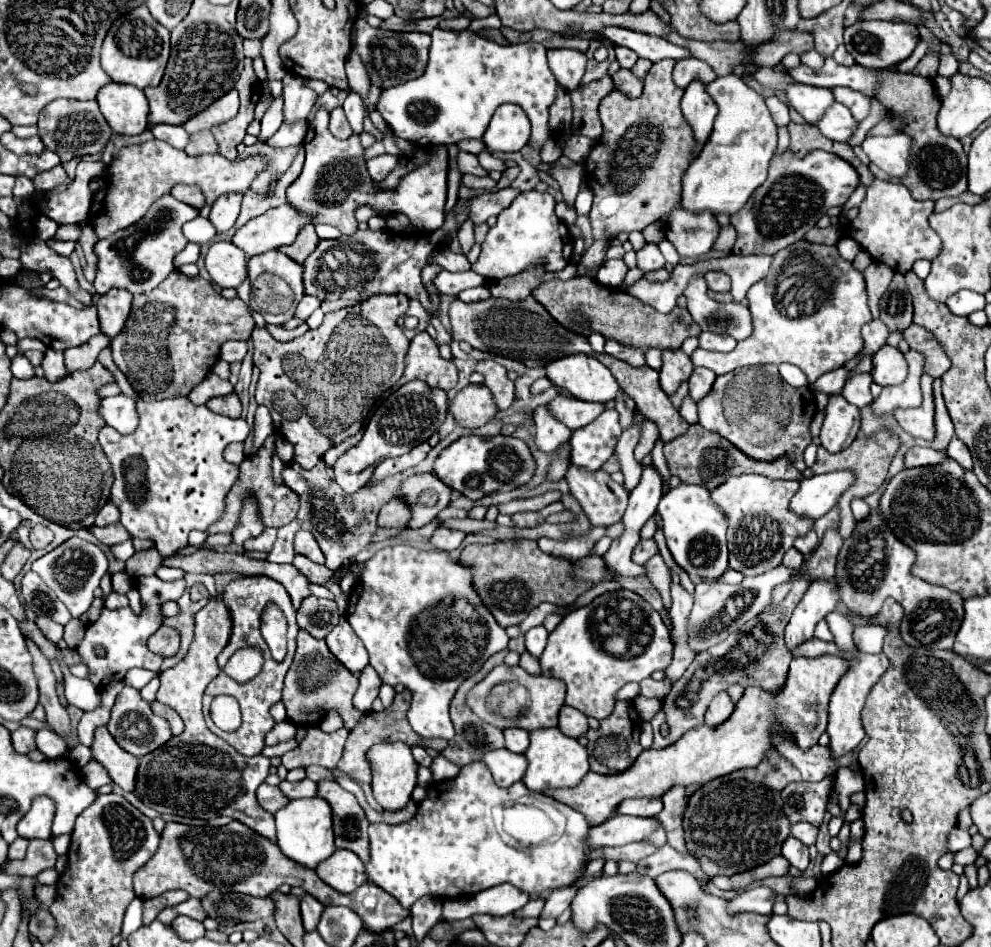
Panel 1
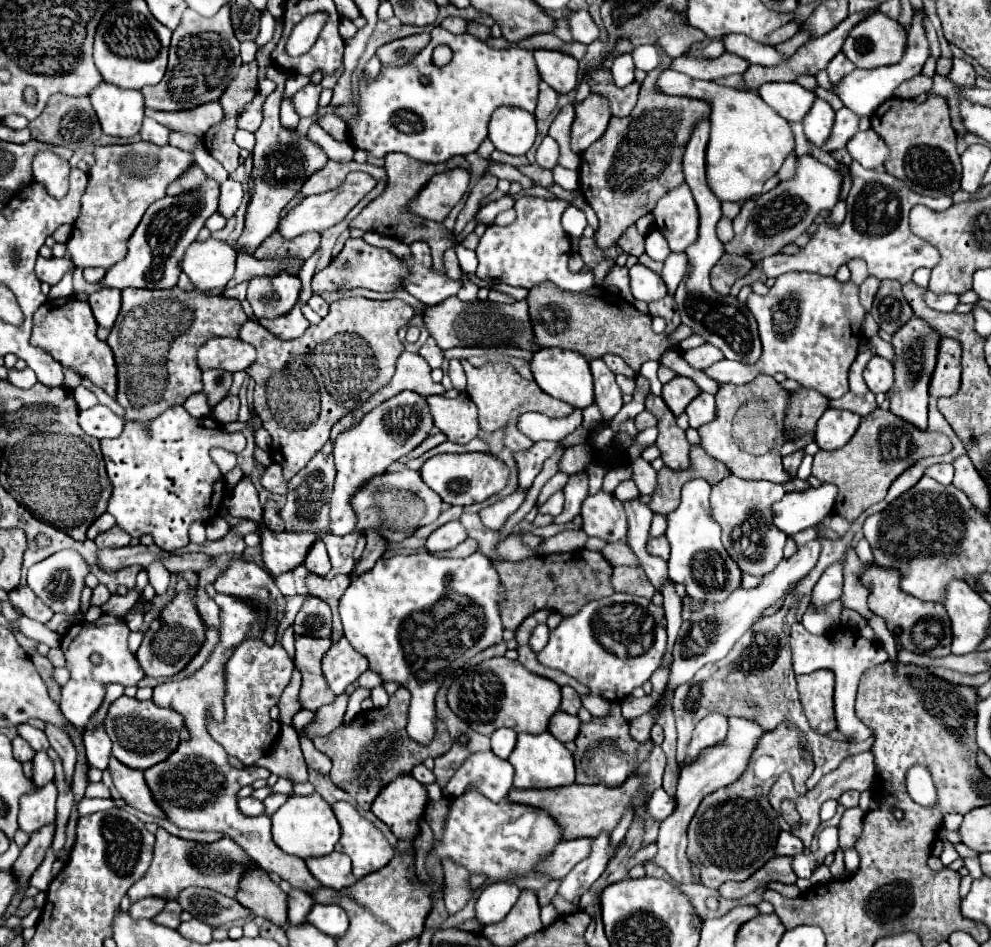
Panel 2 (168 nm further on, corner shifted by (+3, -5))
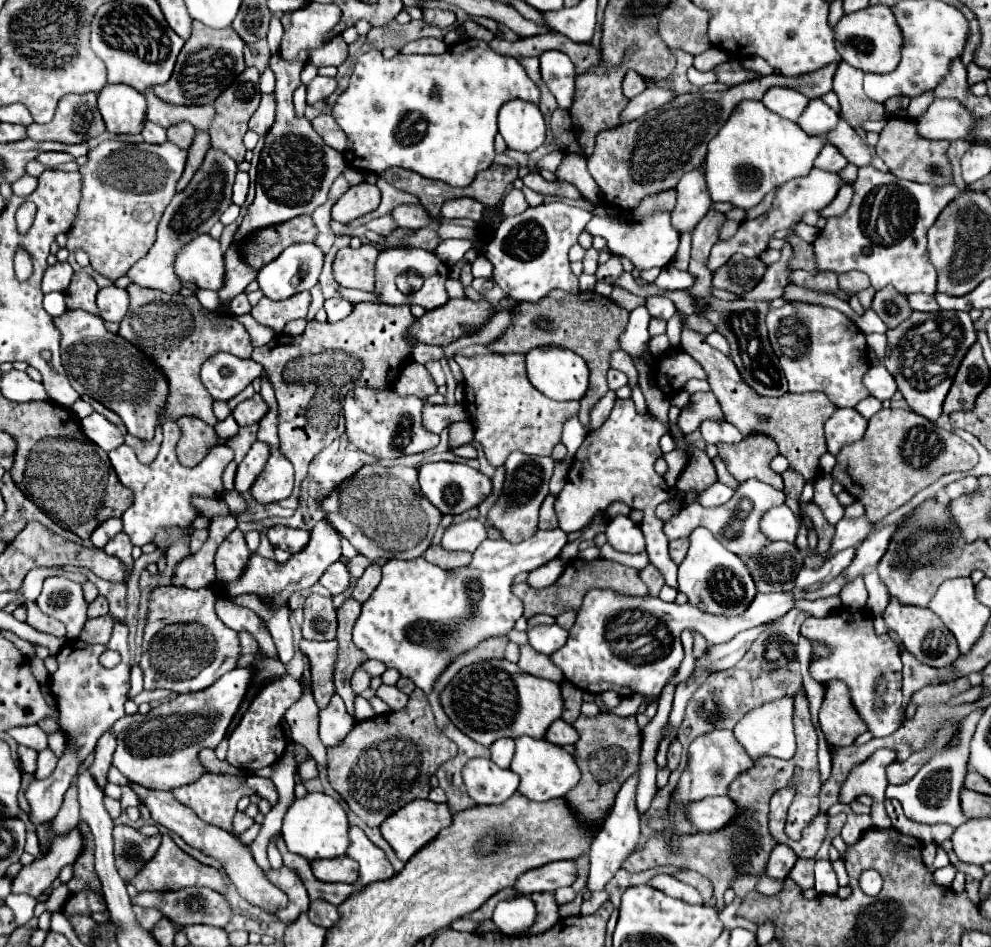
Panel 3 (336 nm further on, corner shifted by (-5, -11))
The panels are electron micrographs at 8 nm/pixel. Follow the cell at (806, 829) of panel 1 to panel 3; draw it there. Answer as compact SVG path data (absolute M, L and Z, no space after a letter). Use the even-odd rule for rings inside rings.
M780 843L774 847L774 851L770 855L766 875L774 877L774 879L786 879L786 875L790 873L790 869L794 867L796 861L798 861L798 855L788 845Z

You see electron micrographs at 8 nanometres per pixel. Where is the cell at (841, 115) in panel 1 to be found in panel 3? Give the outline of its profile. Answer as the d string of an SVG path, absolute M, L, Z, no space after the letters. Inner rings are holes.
M812 99L810 105L806 107L806 113L802 113L802 117L796 121L808 135L826 135L830 133L840 121L840 115L828 107L824 101L820 99Z

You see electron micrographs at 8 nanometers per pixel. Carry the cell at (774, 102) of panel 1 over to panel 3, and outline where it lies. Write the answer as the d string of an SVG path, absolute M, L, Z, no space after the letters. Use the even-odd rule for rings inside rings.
M824 145L814 161L814 167L822 171L830 171L830 173L840 173L846 165L848 165L846 157L834 145Z

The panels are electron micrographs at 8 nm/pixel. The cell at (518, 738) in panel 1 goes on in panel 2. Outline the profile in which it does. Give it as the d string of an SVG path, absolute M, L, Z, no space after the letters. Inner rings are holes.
M498 729L490 735L492 741L492 753L500 759L508 759L512 749L516 747L516 733L510 729Z

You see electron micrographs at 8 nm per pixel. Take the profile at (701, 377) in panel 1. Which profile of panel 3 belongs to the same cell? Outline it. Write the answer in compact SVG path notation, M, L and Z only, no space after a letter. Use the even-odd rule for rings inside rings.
M702 421L700 433L706 443L734 443L742 439L742 433L728 421Z

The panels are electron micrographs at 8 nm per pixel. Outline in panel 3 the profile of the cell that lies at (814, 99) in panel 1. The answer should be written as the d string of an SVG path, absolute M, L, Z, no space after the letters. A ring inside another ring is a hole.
M770 87L766 91L766 95L762 97L762 103L770 111L774 111L790 121L796 121L808 107L810 99L794 89L788 89L788 87Z

